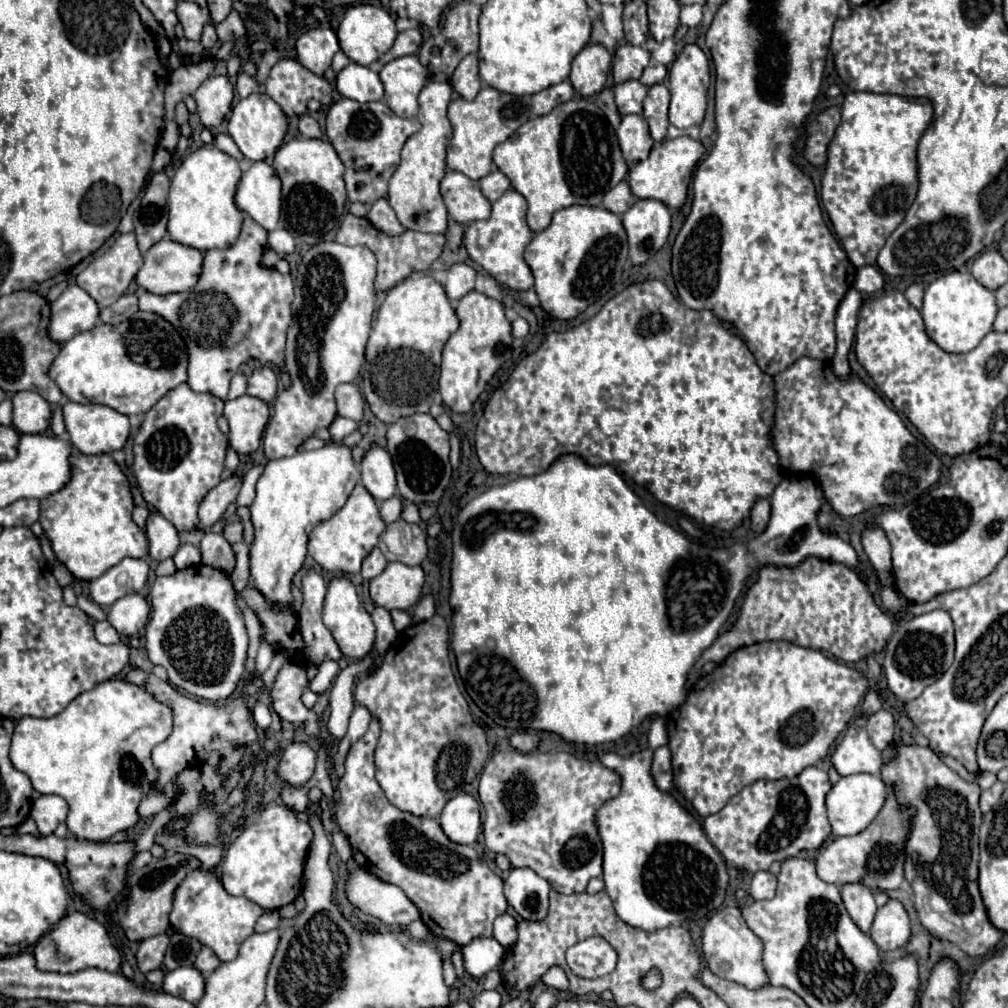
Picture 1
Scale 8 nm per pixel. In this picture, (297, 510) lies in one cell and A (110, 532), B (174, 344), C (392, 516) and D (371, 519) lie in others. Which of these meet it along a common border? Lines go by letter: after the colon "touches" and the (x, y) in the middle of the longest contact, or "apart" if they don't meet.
A: apart
B: apart
C: apart
D: touches (328, 518)

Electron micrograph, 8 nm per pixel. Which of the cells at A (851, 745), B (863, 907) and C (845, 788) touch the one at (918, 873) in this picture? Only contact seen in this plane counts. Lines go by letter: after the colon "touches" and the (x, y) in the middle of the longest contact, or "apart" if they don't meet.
A: touches (882, 766)
B: apart
C: touches (883, 781)

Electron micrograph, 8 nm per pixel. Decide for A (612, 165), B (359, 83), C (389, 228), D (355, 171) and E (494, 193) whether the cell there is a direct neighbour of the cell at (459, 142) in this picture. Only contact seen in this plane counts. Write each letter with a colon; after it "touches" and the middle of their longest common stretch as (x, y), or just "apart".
A: touches (506, 139)
B: apart
C: apart
D: apart
E: touches (486, 174)

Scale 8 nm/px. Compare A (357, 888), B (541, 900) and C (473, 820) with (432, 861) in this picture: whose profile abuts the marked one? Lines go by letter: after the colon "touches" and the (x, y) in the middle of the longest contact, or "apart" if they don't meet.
A: touches (394, 885)
B: touches (504, 894)
C: touches (452, 840)

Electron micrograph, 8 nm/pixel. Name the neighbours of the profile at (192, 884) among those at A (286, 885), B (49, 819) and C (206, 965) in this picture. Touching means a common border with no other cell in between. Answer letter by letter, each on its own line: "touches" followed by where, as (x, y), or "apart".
A: touches (239, 896)
B: apart
C: touches (214, 953)

